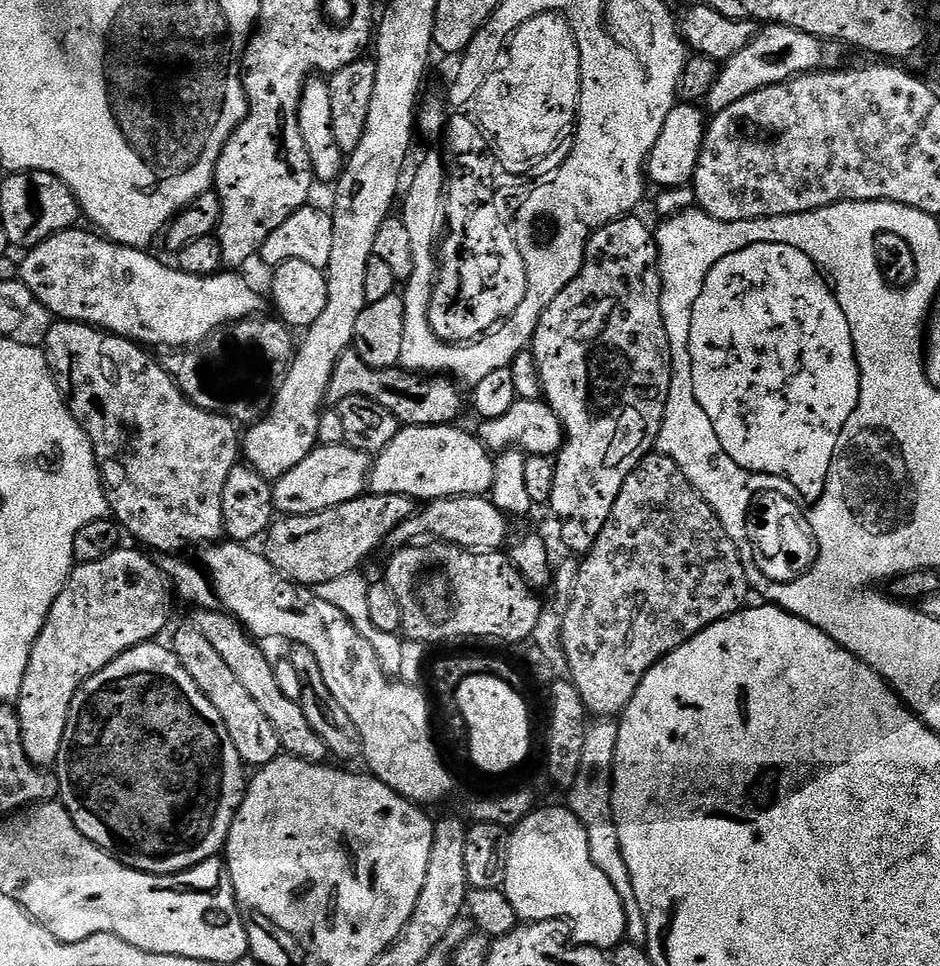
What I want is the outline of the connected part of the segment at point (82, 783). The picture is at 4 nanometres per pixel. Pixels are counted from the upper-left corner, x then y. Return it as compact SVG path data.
M160 642L139 644L136 648L126 650L114 662L110 662L102 670L98 670L74 694L74 702L70 706L70 714L66 722L66 734L62 738L62 750L58 750L58 758L54 765L54 775L60 783L59 803L70 814L74 826L90 842L94 842L103 852L116 857L127 868L139 872L149 872L155 876L173 876L175 872L187 872L195 864L211 860L221 855L228 843L228 831L236 817L236 811L244 800L246 791L246 765L241 760L238 750L234 750L234 742L230 742L230 730L226 730L226 722L222 722L218 710L210 706L206 694L194 686L194 678L182 670L182 662L172 652L171 647L160 645Z

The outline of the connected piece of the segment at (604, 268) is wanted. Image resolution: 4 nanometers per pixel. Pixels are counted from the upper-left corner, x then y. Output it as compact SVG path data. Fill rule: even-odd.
M636 214L622 216L619 220L602 226L588 239L583 270L578 278L574 278L574 282L570 282L570 286L566 286L566 290L562 290L562 294L558 294L558 298L554 298L554 302L550 302L550 306L546 306L530 345L530 351L538 362L538 374L542 378L543 399L554 410L554 414L558 414L564 427L564 445L554 457L556 473L550 512L561 519L563 539L572 554L586 554L594 546L594 542L598 542L598 534L602 534L602 526L606 526L606 518L610 518L610 510L614 510L614 502L618 502L618 490L622 490L622 482L626 482L628 475L656 448L662 418L666 414L666 398L670 394L672 355L660 305L660 255L655 231L651 227L648 229L647 222L638 217Z

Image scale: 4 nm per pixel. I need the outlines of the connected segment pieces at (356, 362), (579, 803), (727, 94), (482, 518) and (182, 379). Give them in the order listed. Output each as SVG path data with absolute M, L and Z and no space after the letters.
M349 350L342 354L342 358L334 366L334 374L330 378L326 400L329 405L335 406L342 402L342 398L354 398L355 396L370 398L378 402L378 406L386 406L386 410L390 410L390 414L394 414L394 418L398 418L401 425L428 428L432 424L452 424L459 421L456 419L463 414L464 404L466 408L465 393L463 396L460 391L462 391L461 385L455 379L443 374L417 374L408 372L399 366L395 368L366 366L366 362L358 358L355 350Z
M604 718L593 723L586 734L586 742L582 746L582 766L578 766L578 778L572 788L567 789L566 807L582 822L582 830L586 830L586 838L590 842L590 859L594 866L606 874L610 886L614 886L618 898L622 898L622 906L626 914L626 930L624 940L635 948L647 949L648 931L646 918L642 914L642 906L638 906L638 898L634 898L634 882L630 882L630 870L626 866L626 858L622 858L622 842L618 842L618 826L614 811L614 781L616 778L616 751L618 750L619 723L612 718Z
M769 24L761 27L756 37L738 54L723 61L718 82L710 90L706 98L706 108L715 114L726 110L726 106L734 106L734 102L742 102L751 92L769 88L775 84L784 84L796 76L804 76L808 72L836 70L845 63L845 45L836 40L820 40L810 34L802 34L802 30L794 30L790 26Z
M445 496L442 500L425 503L402 526L389 534L387 543L393 549L402 548L419 541L427 532L439 538L445 544L464 549L465 552L494 552L503 549L508 540L509 517L491 499L484 496Z
M254 315L248 317L247 320L237 320L235 324L226 324L222 328L217 328L211 336L202 344L197 344L187 350L176 350L171 354L165 355L168 357L163 357L162 363L164 369L166 369L172 376L172 381L179 386L181 390L184 391L184 396L190 402L194 402L194 406L198 406L202 410L207 412L213 412L219 416L228 416L231 420L236 421L237 425L240 426L251 426L258 423L261 418L265 415L266 409L269 407L270 400L269 396L275 393L276 389L280 386L280 381L283 380L285 374L288 372L289 366L292 365L292 358L294 355L294 340L292 340L288 335L290 335L289 329L286 327L283 320L279 318L271 318L272 320L260 320L259 315Z

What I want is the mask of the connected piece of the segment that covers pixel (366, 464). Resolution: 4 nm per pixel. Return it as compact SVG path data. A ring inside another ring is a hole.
M346 443L326 446L320 444L290 474L282 474L280 480L275 481L272 493L276 503L276 512L286 516L305 516L306 514L318 514L322 510L330 510L334 506L342 506L354 498L365 495L370 488L373 457L362 450L354 450Z

